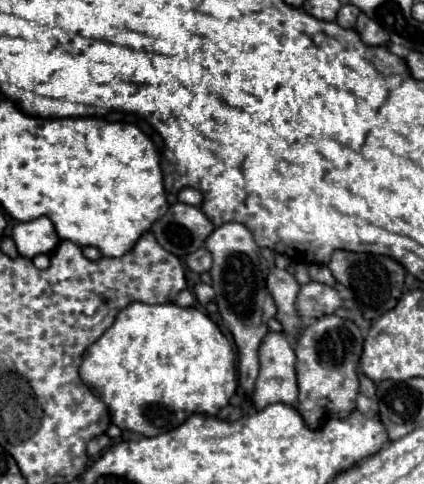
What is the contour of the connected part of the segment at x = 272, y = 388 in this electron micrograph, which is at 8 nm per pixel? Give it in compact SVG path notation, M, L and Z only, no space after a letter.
M268 332L258 350L260 358L260 376L256 380L256 388L252 394L252 402L256 410L264 410L270 404L288 404L294 406L298 400L298 386L296 386L296 354L294 354L294 340L288 338L284 332Z

